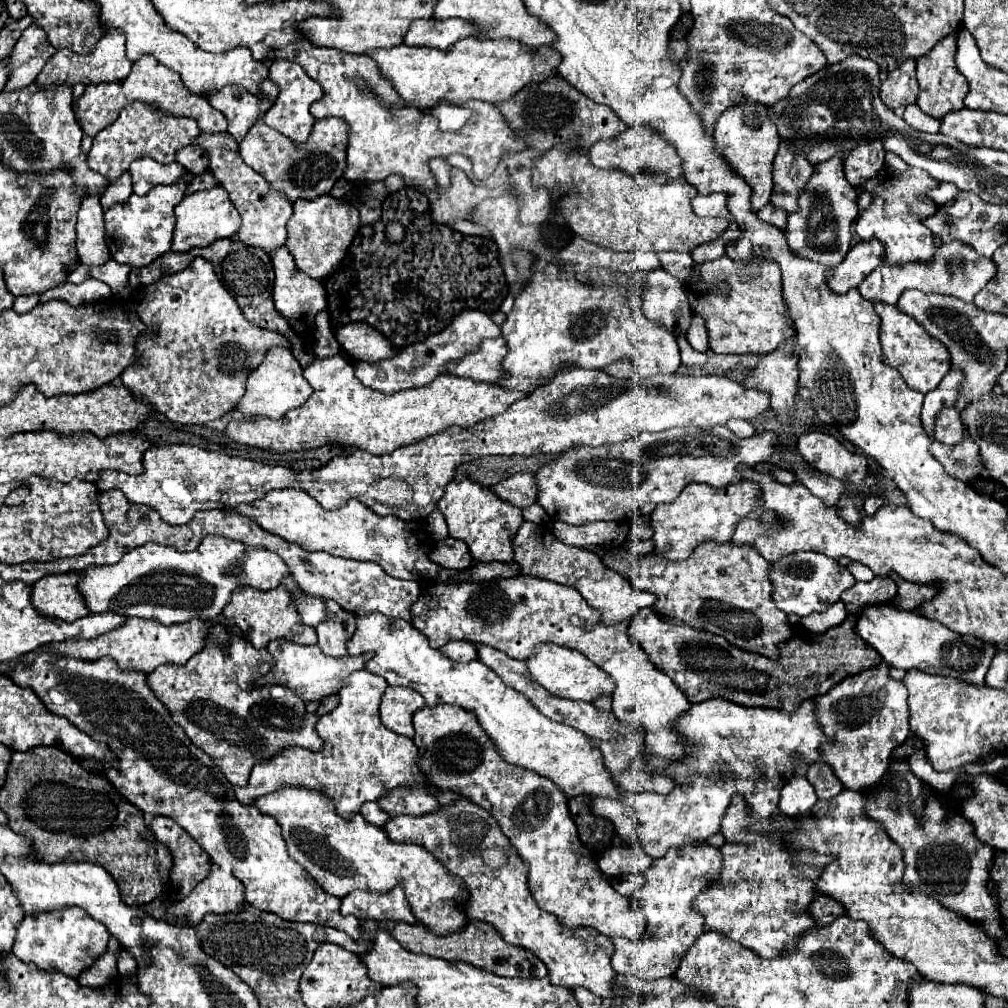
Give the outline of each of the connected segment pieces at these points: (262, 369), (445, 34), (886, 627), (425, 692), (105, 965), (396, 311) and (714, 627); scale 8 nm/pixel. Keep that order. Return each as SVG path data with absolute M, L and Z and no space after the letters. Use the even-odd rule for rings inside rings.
M271 347L267 351L263 363L257 369L253 369L253 373L249 373L247 385L245 385L245 395L241 397L237 409L243 415L263 415L269 419L281 419L287 411L301 407L309 399L311 393L313 393L313 389L305 381L303 369L297 363L297 359L293 357L293 353L285 347Z
M447 19L447 21L413 21L407 35L405 45L411 47L435 47L447 51L455 41L463 37L479 37L477 27L463 19Z
M891 605L863 607L857 621L857 633L865 643L879 651L889 667L897 667L903 671L919 669L925 673L963 679L971 685L985 685L985 673L989 669L993 653L999 651L995 643L979 643L979 639L973 635L957 635L941 623L927 619L919 611L903 611Z
M381 613L363 615L357 619L357 631L347 643L347 649L349 655L373 651L375 657L365 665L365 669L383 677L389 685L415 689L423 695L429 707L451 703L473 711L507 763L551 779L567 797L597 795L621 799L619 787L611 781L611 775L601 759L601 751L593 747L593 741L587 735L541 715L527 697L507 687L489 667L485 667L485 663L457 663L441 651L431 649L425 635L415 631L409 621L385 617Z
M109 939L109 949L105 955L101 955L101 959L97 959L97 963L93 963L93 967L89 967L89 971L83 971L77 981L81 985L89 985L89 987L105 987L109 983L109 979L113 979L117 975L117 951L121 949L121 945L117 943L117 939Z
M411 187L387 195L381 219L375 225L359 229L349 253L355 281L349 283L349 273L339 271L337 277L325 283L331 325L345 325L349 321L369 323L397 349L443 331L465 305L467 309L479 309L491 315L499 311L509 293L497 245L491 239L463 235L437 225L431 219L425 195ZM391 221L405 227L405 237L399 243L391 243L385 237L385 229ZM397 285L405 285L405 291L397 289Z
M701 543L693 557L677 563L657 555L635 559L621 547L615 553L615 557L605 559L605 565L627 577L637 589L657 595L653 611L659 615L677 617L697 629L723 635L729 643L769 659L779 655L779 643L799 633L797 627L789 625L785 611L775 607L769 579L771 563L753 545Z

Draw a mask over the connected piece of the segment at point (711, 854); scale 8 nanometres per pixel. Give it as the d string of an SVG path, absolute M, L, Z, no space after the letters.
M709 843L673 847L665 857L655 859L655 865L645 871L645 885L639 889L635 899L635 907L647 917L645 937L641 943L631 943L621 937L613 939L613 969L619 975L633 975L649 981L675 975L681 963L679 957L683 959L685 951L703 933L703 917L691 907L691 901L719 877L721 867L721 853Z

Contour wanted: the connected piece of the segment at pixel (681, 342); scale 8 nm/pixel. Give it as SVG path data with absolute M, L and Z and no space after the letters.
M681 335L681 339L677 339L677 345L679 345L679 351L681 351L683 363L687 363L687 365L701 365L701 363L707 361L707 355L695 351L695 349L689 345L689 341L687 341L685 335Z

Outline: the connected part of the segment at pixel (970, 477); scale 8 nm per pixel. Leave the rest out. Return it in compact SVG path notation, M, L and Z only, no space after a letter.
M965 435L959 445L945 445L933 441L931 453L947 469L947 473L953 475L953 479L959 479L963 483L981 479L985 473L977 445L973 443L973 439L969 439L969 435Z

